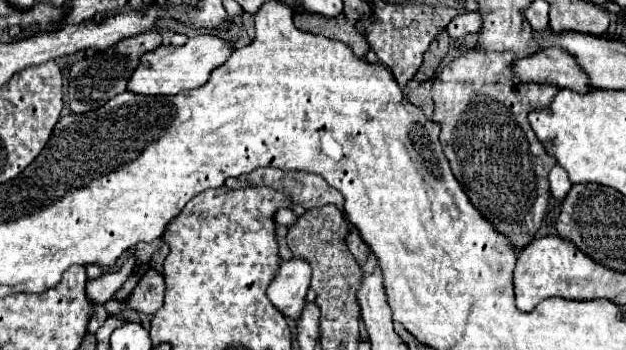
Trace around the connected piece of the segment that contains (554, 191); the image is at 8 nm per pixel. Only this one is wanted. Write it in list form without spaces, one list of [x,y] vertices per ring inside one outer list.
[[[555,165],[551,169],[551,173],[549,173],[549,183],[551,183],[551,195],[553,195],[553,199],[555,201],[563,201],[565,195],[567,195],[567,191],[569,191],[569,187],[571,187],[565,169],[561,169],[559,165]]]

